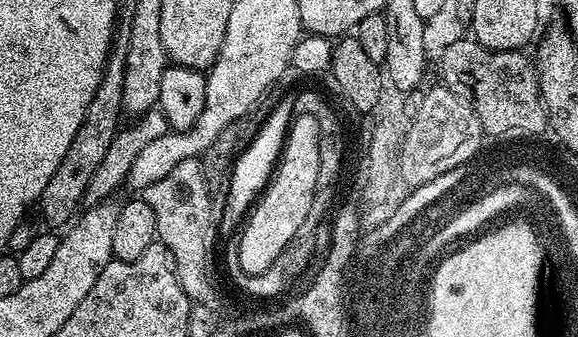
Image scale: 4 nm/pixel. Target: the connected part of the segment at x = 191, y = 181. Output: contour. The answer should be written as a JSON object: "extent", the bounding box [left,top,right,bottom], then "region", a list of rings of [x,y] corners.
{"extent":[144,159,220,301],"region":[[[191,159],[188,161],[181,161],[180,163],[176,163],[176,167],[172,167],[172,171],[168,171],[168,175],[164,175],[164,179],[160,179],[156,183],[152,183],[150,186],[147,186],[144,191],[144,200],[149,203],[149,206],[152,207],[152,211],[156,215],[156,219],[158,220],[158,236],[157,240],[161,241],[162,244],[168,247],[168,251],[172,251],[172,255],[174,256],[174,270],[176,271],[176,275],[180,279],[180,287],[184,287],[184,291],[188,295],[193,295],[194,297],[199,297],[202,301],[211,301],[211,298],[215,297],[220,291],[218,285],[214,285],[214,277],[210,274],[210,265],[206,261],[210,261],[214,257],[214,244],[217,243],[218,239],[220,241],[220,232],[219,232],[219,214],[216,212],[216,205],[214,209],[214,201],[212,198],[212,190],[210,188],[209,180],[206,176],[206,171],[202,167],[201,160]]]}

